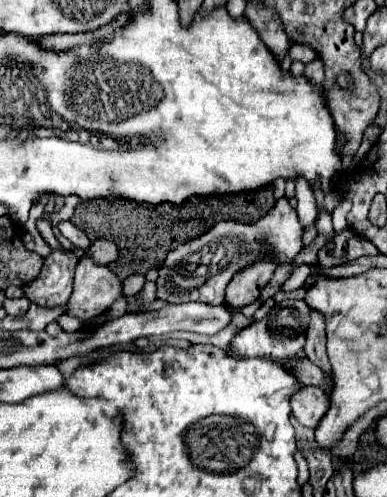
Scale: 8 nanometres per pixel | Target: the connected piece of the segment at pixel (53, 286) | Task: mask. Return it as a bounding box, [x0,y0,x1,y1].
[24,251,78,307]

